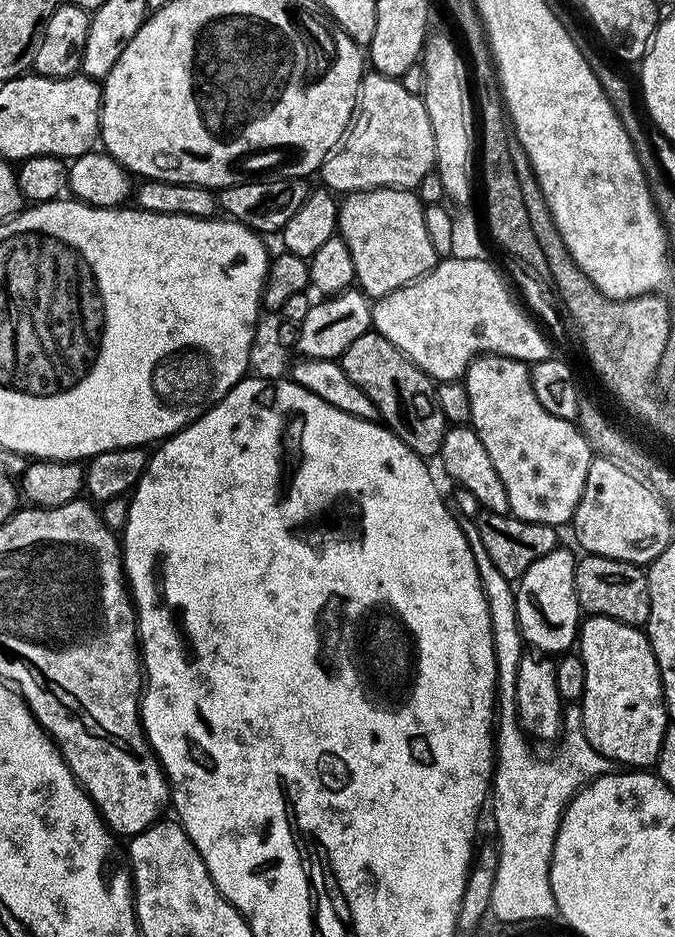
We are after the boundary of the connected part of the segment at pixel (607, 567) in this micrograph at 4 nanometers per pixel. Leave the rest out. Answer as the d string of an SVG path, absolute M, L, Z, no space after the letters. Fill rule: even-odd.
M594 554L583 555L576 563L575 594L585 615L614 617L624 624L639 628L648 621L648 577L639 565Z

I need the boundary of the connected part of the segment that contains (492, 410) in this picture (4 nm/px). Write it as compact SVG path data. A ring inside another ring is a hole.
M480 354L475 357L472 363L469 365L467 372L463 376L462 386L464 386L464 392L468 395L468 412L472 415L470 420L470 427L476 432L478 438L481 439L482 445L485 446L487 454L490 456L490 460L493 462L493 468L497 471L497 476L502 482L502 486L505 488L506 508L513 517L517 520L523 520L526 524L543 524L545 526L553 526L552 524L564 524L567 525L572 520L576 507L579 504L580 495L583 493L584 483L587 478L587 470L594 457L590 446L587 445L586 438L576 427L575 423L571 419L565 418L563 415L556 415L554 413L547 412L542 403L539 402L535 394L535 386L532 384L532 374L527 363L520 360L511 360L509 357Z

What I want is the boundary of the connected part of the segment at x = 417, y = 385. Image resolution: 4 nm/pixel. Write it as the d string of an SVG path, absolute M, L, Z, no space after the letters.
M369 330L344 351L342 367L364 393L367 403L380 411L379 419L396 433L399 440L425 458L439 453L446 431L444 412L436 405L436 392L432 389L434 381L414 362L379 333Z

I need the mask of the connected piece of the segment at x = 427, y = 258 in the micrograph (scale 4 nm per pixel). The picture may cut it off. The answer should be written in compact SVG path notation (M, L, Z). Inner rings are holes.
M374 188L370 192L357 192L349 195L345 204L338 208L338 234L348 242L354 258L354 270L359 287L369 297L377 298L390 295L396 288L427 275L438 261L438 244L431 240L428 233L425 205L415 191L407 188Z

